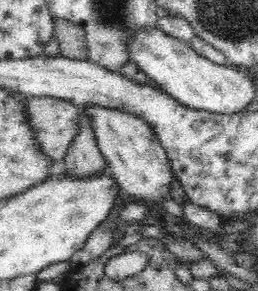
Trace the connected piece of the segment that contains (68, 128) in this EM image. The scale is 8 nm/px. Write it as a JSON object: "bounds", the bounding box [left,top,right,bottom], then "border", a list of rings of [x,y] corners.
{"bounds":[23,96,81,165],"border":[[[51,96],[25,97],[23,104],[27,109],[27,123],[31,123],[31,132],[35,135],[35,142],[39,145],[39,152],[47,155],[47,160],[51,159],[51,162],[60,165],[79,131],[81,109],[68,100]]]}

